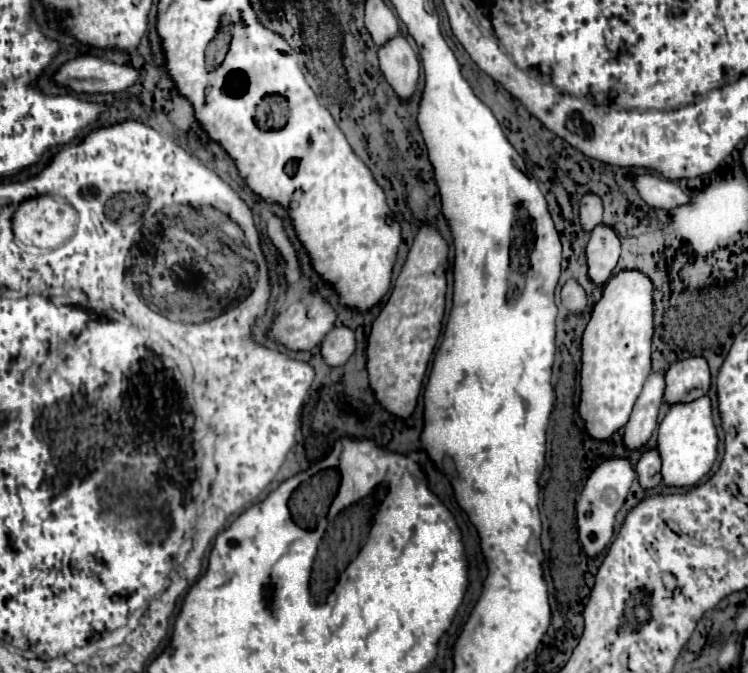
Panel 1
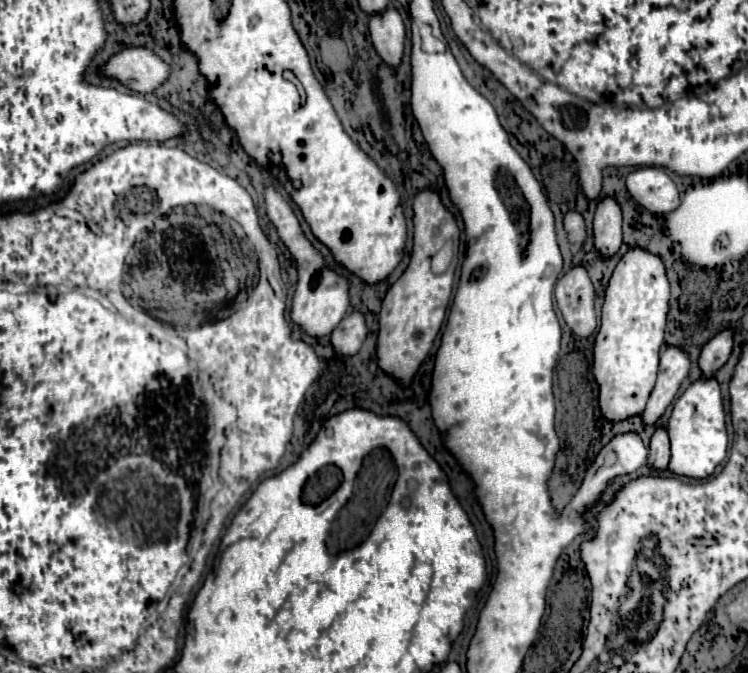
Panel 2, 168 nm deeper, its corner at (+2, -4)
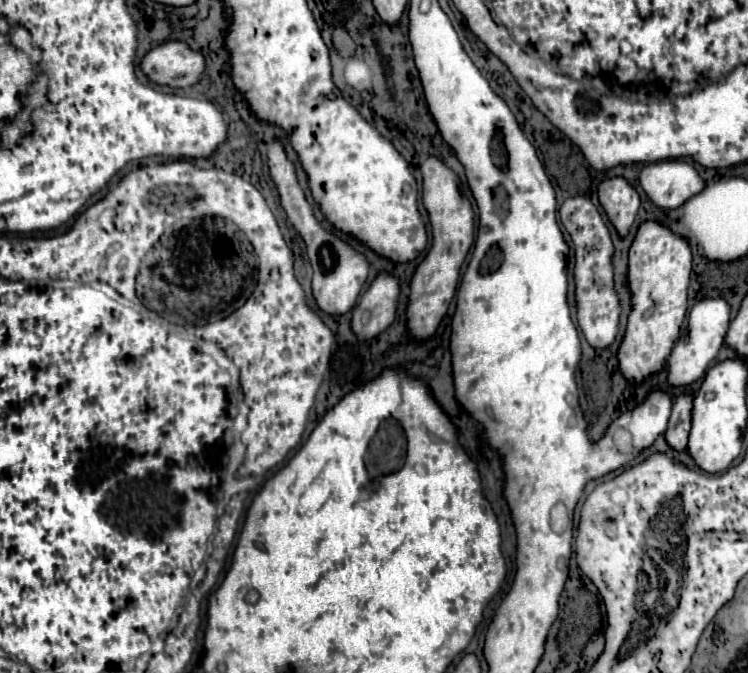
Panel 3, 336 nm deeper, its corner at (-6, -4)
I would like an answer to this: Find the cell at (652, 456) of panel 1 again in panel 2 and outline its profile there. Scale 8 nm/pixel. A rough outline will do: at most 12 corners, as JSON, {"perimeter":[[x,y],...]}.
{"perimeter":[[666,426],[650,438],[648,464],[666,470],[670,440]]}

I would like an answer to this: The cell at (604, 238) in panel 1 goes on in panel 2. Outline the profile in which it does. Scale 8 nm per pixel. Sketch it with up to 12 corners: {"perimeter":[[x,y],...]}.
{"perimeter":[[604,196],[596,206],[594,244],[608,258],[622,244],[620,204]]}

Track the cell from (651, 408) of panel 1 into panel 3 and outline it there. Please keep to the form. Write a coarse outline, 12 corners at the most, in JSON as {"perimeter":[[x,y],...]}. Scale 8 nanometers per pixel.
{"perimeter":[[704,298],[668,358],[668,384],[704,376],[724,344],[730,306]]}

